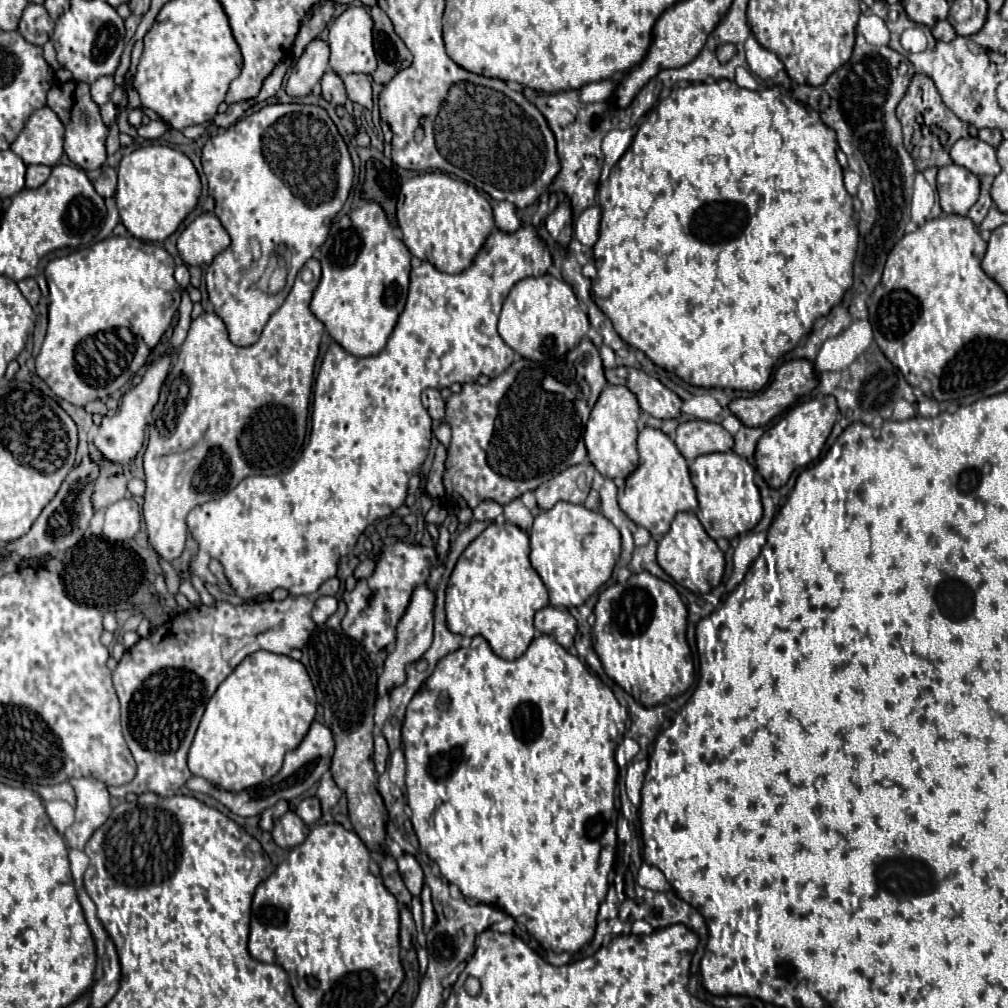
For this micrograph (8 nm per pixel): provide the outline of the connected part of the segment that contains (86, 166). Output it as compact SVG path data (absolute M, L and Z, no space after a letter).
M68 80L62 84L54 84L48 92L46 106L54 110L54 114L60 118L60 122L66 128L64 134L64 152L68 158L80 166L82 170L90 172L94 168L102 168L106 164L106 138L108 138L108 126L104 124L100 116L100 106L90 96L90 86L86 82Z

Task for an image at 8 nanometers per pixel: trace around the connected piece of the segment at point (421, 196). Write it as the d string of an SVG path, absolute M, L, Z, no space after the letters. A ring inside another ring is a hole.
M424 172L406 180L398 196L396 216L410 254L422 262L432 260L446 274L458 274L468 268L494 228L490 202L474 186L442 172Z

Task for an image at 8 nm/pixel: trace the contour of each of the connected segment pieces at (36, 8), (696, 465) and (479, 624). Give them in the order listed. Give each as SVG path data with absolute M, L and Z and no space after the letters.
M28 4L18 32L34 46L44 46L50 36L54 34L54 20L48 16L46 8L42 4Z
M736 452L704 454L690 464L690 476L698 492L696 516L710 538L736 538L750 532L762 518L762 502L754 484L754 468Z
M492 522L458 558L446 586L446 624L460 636L484 636L504 660L516 660L535 637L536 610L548 606L542 578L528 560L528 534L512 522Z

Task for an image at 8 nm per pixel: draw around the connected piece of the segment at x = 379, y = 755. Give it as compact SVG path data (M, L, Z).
M376 736L374 738L374 764L376 764L378 774L386 770L386 760L388 760L388 744L384 736Z

